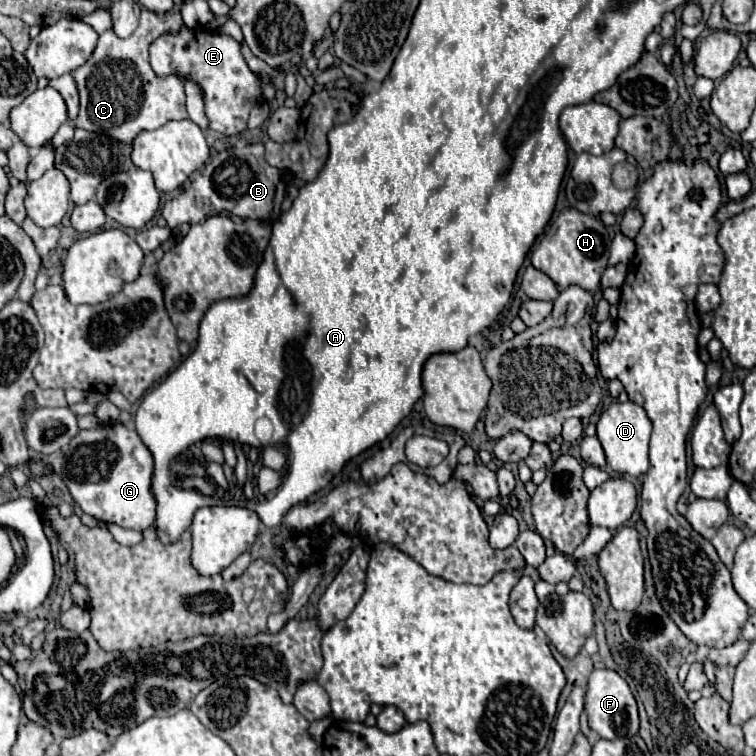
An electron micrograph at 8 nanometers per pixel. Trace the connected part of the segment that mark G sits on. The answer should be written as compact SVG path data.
M115 422L95 430L81 430L65 450L63 482L81 510L107 524L131 530L147 530L155 522L155 500L151 494L153 458L135 430Z

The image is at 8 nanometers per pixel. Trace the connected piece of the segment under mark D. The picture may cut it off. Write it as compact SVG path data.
M613 402L597 420L597 438L605 450L607 464L617 474L641 476L649 468L649 436L651 436L651 420L645 410L633 402Z

